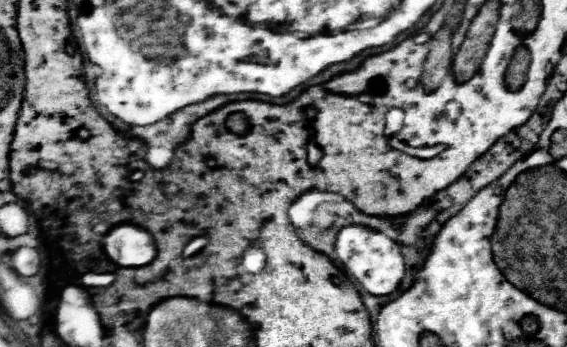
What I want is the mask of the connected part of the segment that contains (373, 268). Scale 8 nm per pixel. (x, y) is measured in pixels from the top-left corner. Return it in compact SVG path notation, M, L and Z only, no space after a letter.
M350 224L340 228L336 234L334 252L338 262L360 282L364 290L368 290L374 296L392 294L398 288L406 270L398 242L388 238L384 232L378 232L362 224Z

